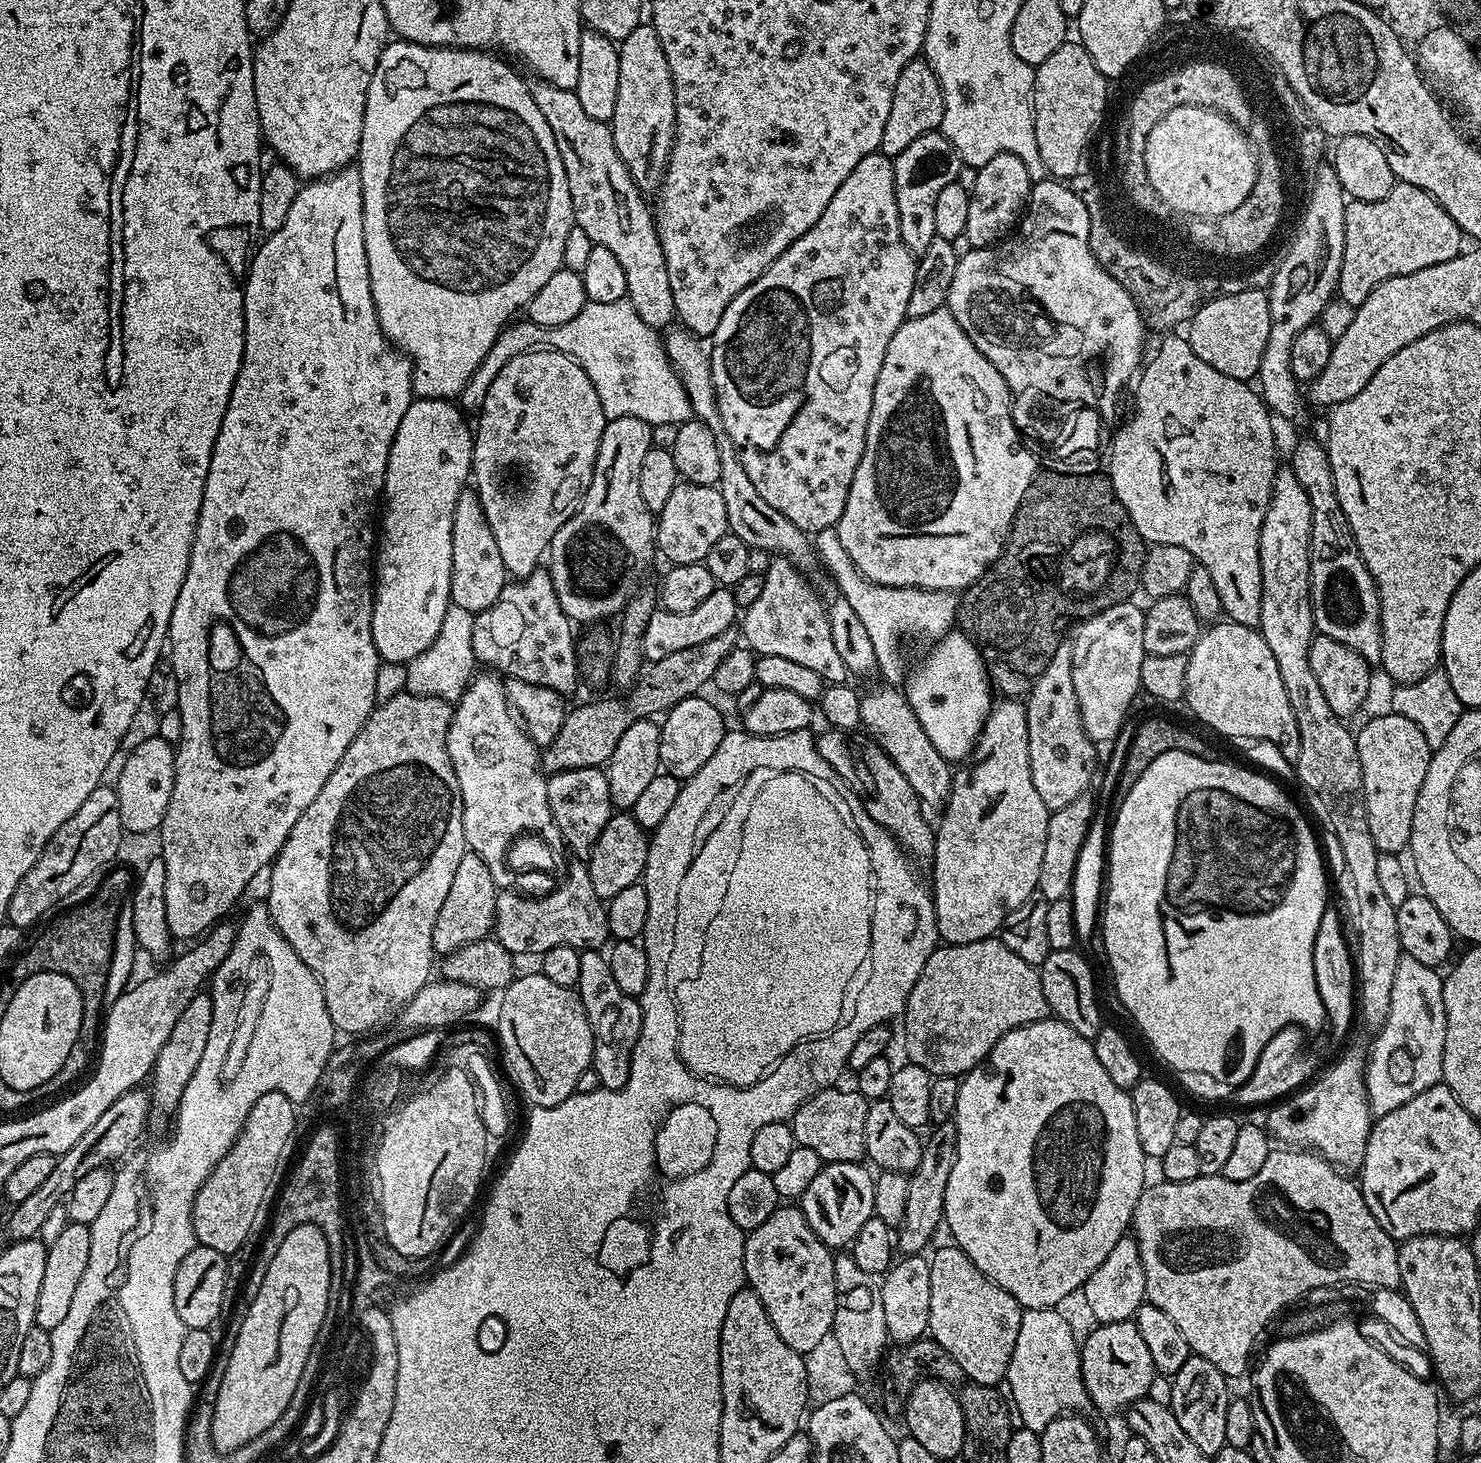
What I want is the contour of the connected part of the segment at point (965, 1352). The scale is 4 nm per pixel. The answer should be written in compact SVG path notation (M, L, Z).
M955 1246L931 1253L930 1322L928 1332L946 1354L963 1370L973 1384L999 1385L1007 1377L1014 1342L1018 1342L1018 1326L1022 1326L1019 1302L1002 1286L998 1286L968 1255Z

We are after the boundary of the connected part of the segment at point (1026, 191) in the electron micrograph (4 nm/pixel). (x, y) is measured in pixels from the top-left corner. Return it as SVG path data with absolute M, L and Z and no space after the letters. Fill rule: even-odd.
M998 154L998 158L990 158L986 166L975 169L974 176L976 181L970 184L972 197L963 239L969 240L972 248L990 248L999 244L1017 227L1028 203L1028 197L1032 195L1034 181L1030 174L1026 174L1022 158L1014 154Z

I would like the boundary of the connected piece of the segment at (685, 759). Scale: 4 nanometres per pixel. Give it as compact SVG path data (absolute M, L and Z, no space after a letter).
M704 694L688 696L678 701L670 708L660 724L660 741L658 742L658 754L660 755L660 767L665 773L680 781L689 780L718 750L718 742L722 742L726 725L724 716L704 697Z

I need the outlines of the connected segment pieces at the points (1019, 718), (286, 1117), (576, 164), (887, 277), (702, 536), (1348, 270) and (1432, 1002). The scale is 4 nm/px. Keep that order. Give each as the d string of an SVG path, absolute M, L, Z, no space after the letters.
M1003 699L993 703L972 755L963 766L955 769L948 802L939 813L940 824L935 825L936 845L930 865L930 891L936 908L936 931L944 944L965 944L995 937L1004 925L1004 919L1018 910L1018 906L1022 906L1022 902L1029 900L1038 889L1050 813L1034 787L1034 778L1030 778L1026 707L1019 699Z
M262 1094L244 1119L242 1130L230 1150L214 1166L192 1203L192 1225L197 1245L218 1250L225 1258L243 1246L260 1216L260 1207L268 1196L268 1187L280 1168L280 1159L288 1148L292 1131L297 1131L297 1105L286 1094Z
M537 75L529 77L525 84L554 134L566 170L575 225L586 232L593 244L613 251L625 271L627 298L638 316L651 328L667 329L675 321L676 307L655 217L614 146L611 127L590 118L573 89L554 86Z
M937 130L930 134L922 134L911 146L906 146L902 154L896 157L883 156L880 151L871 152L850 174L846 182L838 186L838 194L830 198L830 206L822 210L822 218L802 234L802 238L794 241L782 255L746 290L742 290L726 306L726 314L722 314L722 322L718 322L718 330L710 338L710 355L712 358L712 377L718 402L718 414L722 418L724 433L734 442L738 458L742 466L746 466L746 475L754 482L754 490L778 510L778 514L786 514L794 526L803 532L815 534L823 528L831 528L842 518L842 510L846 506L846 498L850 494L850 482L854 482L854 470L858 470L858 462L862 462L862 454L866 446L866 426L870 422L870 410L874 402L874 382L878 382L878 370L882 370L882 358L886 358L886 350L890 346L890 338L904 325L908 319L906 305L910 303L910 294L914 287L917 257L936 237L934 230L934 205L938 194L945 186L957 183L961 179L962 161L956 147L945 138L943 132Z
M677 482L666 506L655 517L656 547L661 557L668 559L669 565L703 564L706 554L710 554L714 542L728 533L726 502L722 502L719 487L714 484L698 486L687 482Z
M1397 182L1386 194L1374 202L1349 199L1344 206L1344 253L1342 270L1336 283L1338 296L1351 306L1366 302L1369 294L1384 280L1438 262L1450 262L1462 251L1460 227L1442 210L1442 206L1426 190Z
M1401 955L1390 994L1390 1010L1379 1028L1372 1053L1366 1056L1364 1070L1368 1105L1376 1118L1390 1114L1390 1110L1398 1110L1398 1106L1406 1106L1422 1087L1420 1076L1443 1077L1446 1006L1441 973L1430 966L1422 966L1422 962L1414 958Z

